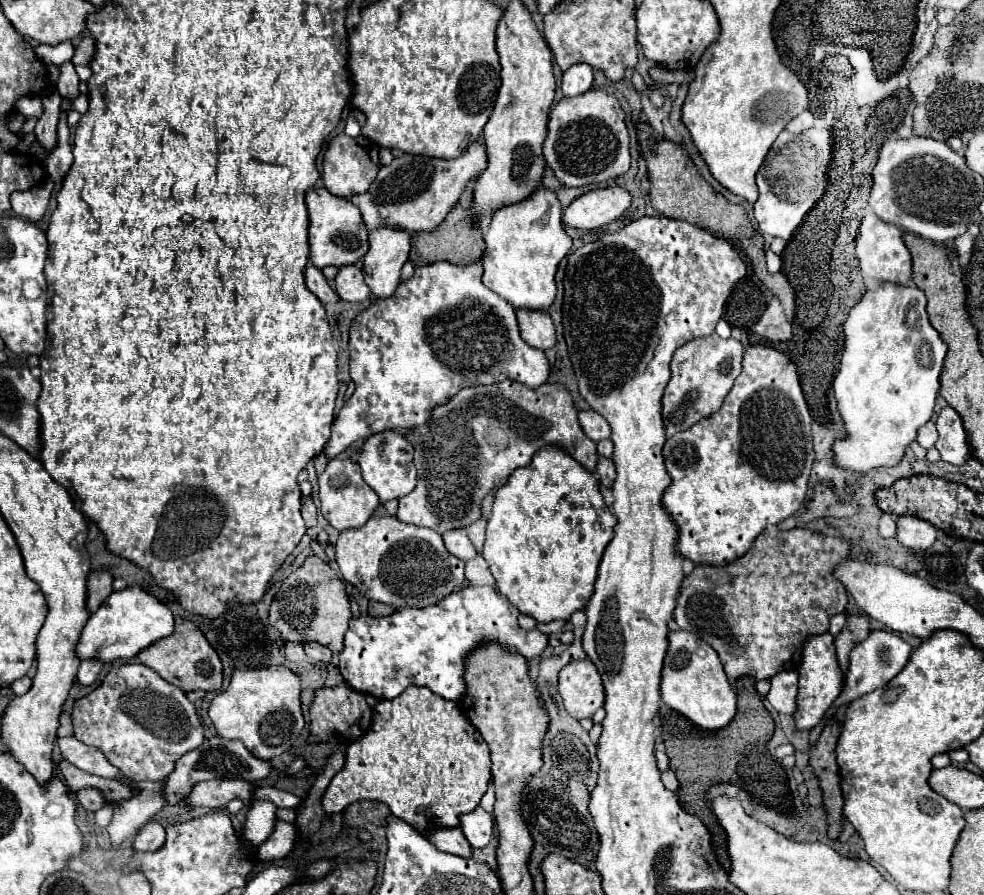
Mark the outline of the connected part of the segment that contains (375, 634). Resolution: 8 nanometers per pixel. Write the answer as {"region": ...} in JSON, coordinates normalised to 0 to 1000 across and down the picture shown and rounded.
{"region":[[[472,655],[449,668],[441,677],[433,679],[409,679],[396,688],[380,691],[366,686],[356,693],[356,702],[350,711],[350,726],[346,728],[346,753],[352,764],[364,773],[376,775],[384,782],[396,782],[409,775],[413,766],[433,766],[453,782],[467,782],[474,773],[472,740],[478,728],[486,726],[490,720],[506,720],[516,731],[528,731],[535,737],[551,731],[557,720],[557,711],[549,704],[530,704],[526,699],[526,682],[512,670],[500,655]]]}

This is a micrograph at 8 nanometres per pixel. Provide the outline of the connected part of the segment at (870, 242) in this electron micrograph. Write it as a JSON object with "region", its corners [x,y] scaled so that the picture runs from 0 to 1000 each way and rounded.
{"region":[[[880,239],[876,244],[874,261],[870,266],[870,291],[872,291],[874,306],[878,308],[878,315],[882,317],[882,322],[890,315],[923,317],[927,311],[927,291],[917,266],[917,257],[909,250],[896,248],[890,239]]]}

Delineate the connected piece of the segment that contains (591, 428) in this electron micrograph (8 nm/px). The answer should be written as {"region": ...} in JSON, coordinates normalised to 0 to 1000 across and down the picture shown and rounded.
{"region":[[[589,458],[587,460],[587,474],[591,476],[593,485],[604,494],[610,494],[610,492],[620,487],[618,472],[610,463],[606,463],[604,458]]]}

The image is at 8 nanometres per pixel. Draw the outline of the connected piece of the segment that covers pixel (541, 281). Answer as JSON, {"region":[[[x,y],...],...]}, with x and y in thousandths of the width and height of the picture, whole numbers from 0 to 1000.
{"region":[[[549,208],[535,223],[506,232],[492,259],[492,268],[490,315],[510,333],[518,335],[522,344],[557,346],[565,331],[565,299],[581,277],[581,266],[571,250],[571,230],[565,215]]]}

